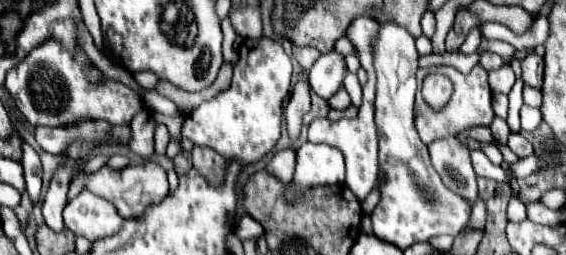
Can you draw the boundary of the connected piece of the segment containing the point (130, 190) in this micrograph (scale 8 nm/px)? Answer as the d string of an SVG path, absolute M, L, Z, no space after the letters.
M146 162L146 164L136 164L136 166L126 166L122 170L112 170L112 168L100 168L94 174L80 173L68 188L67 201L70 201L82 190L90 190L96 196L106 198L108 202L112 202L118 212L126 218L126 220L136 220L140 218L148 206L158 204L166 194L168 194L168 180L166 180L166 170L154 162Z

